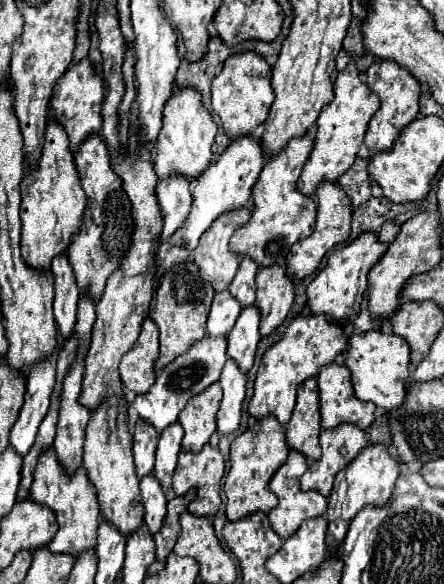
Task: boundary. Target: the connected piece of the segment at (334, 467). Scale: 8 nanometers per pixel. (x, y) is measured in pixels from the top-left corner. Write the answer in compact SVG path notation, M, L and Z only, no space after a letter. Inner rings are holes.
M343 424L333 430L321 432L323 456L315 460L307 472L301 476L303 490L317 490L323 496L331 494L335 474L343 470L353 456L357 456L367 446L365 432L353 424Z

